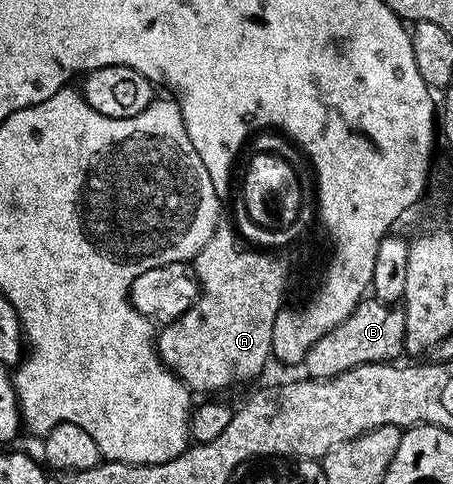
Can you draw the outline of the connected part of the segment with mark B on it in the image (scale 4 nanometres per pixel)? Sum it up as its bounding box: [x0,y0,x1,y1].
[303,297,405,379]

